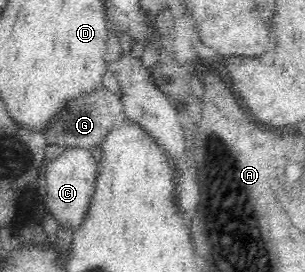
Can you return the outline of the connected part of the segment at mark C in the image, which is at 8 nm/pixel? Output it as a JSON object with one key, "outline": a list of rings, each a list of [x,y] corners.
{"outline":[[[68,148],[58,158],[51,159],[45,165],[45,182],[47,184],[47,198],[45,205],[49,214],[62,228],[71,229],[73,232],[82,226],[92,196],[94,196],[97,179],[98,165],[92,153],[85,148]]]}

